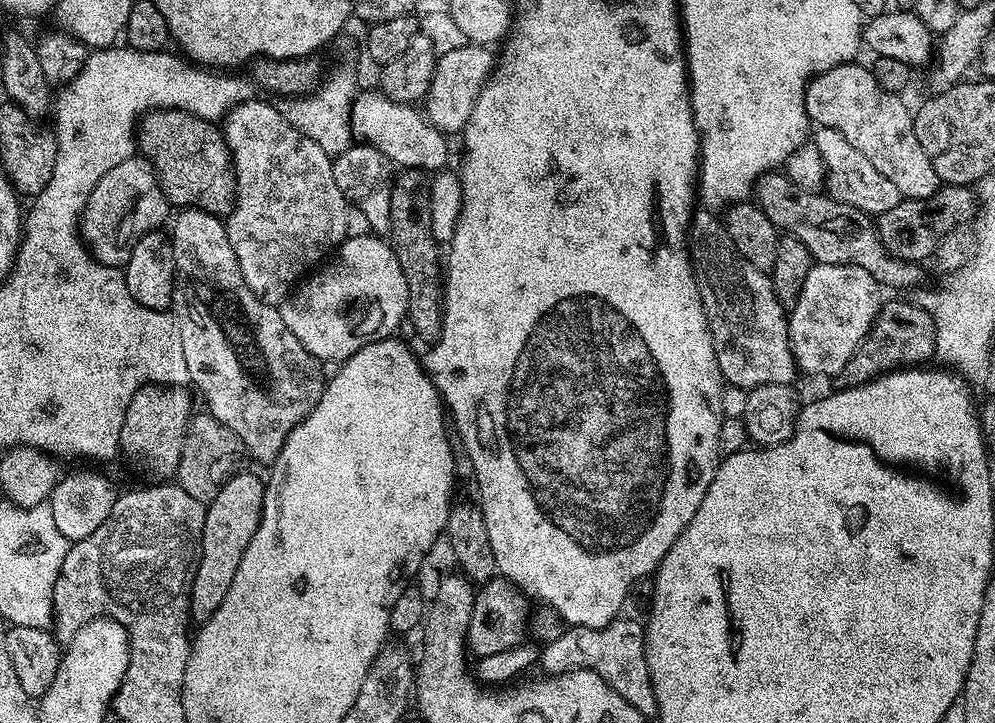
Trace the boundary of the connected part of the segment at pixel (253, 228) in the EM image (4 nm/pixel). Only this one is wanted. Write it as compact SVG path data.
M259 98L250 99L246 101L245 104L239 104L239 106L232 109L232 111L224 117L222 121L222 131L224 133L224 140L228 143L228 150L232 154L232 167L236 173L236 203L233 204L231 213L226 220L230 246L234 246L234 254L236 255L238 266L242 270L242 278L245 286L247 286L258 299L264 301L265 304L276 306L288 299L290 293L293 291L294 285L301 277L311 273L329 253L339 248L340 245L344 243L348 236L346 214L350 204L349 201L344 199L342 190L338 190L338 182L334 182L334 170L332 169L333 157L329 156L326 150L322 150L322 146L318 146L318 142L306 138L306 134L302 134L298 131L294 125L287 120L283 111L281 111L277 105L275 108L274 105L267 104L266 101L259 100Z

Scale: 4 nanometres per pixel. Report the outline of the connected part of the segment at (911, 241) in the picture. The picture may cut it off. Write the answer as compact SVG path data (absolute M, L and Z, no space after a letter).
M944 186L936 191L930 198L918 198L917 200L901 199L894 210L886 210L875 221L876 230L880 233L880 241L886 245L888 252L903 260L924 262L924 259L935 253L938 242L946 234L950 234L954 228L967 225L977 215L978 201L973 189L968 186Z

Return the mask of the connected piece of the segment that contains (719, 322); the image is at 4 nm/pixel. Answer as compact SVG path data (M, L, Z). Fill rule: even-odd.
M697 211L690 225L690 255L692 271L696 273L696 285L700 287L702 306L708 329L714 342L714 354L721 377L731 387L751 390L763 384L792 384L798 369L792 359L792 343L788 337L788 317L785 305L774 294L771 279L758 271L734 246L730 234L724 229L724 221L711 211Z

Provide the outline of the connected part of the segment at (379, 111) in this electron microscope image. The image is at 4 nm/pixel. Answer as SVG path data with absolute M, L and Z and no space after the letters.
M379 90L361 91L352 103L352 134L357 141L386 154L386 158L401 169L418 168L435 174L449 167L449 137L436 129L419 107L396 104Z

